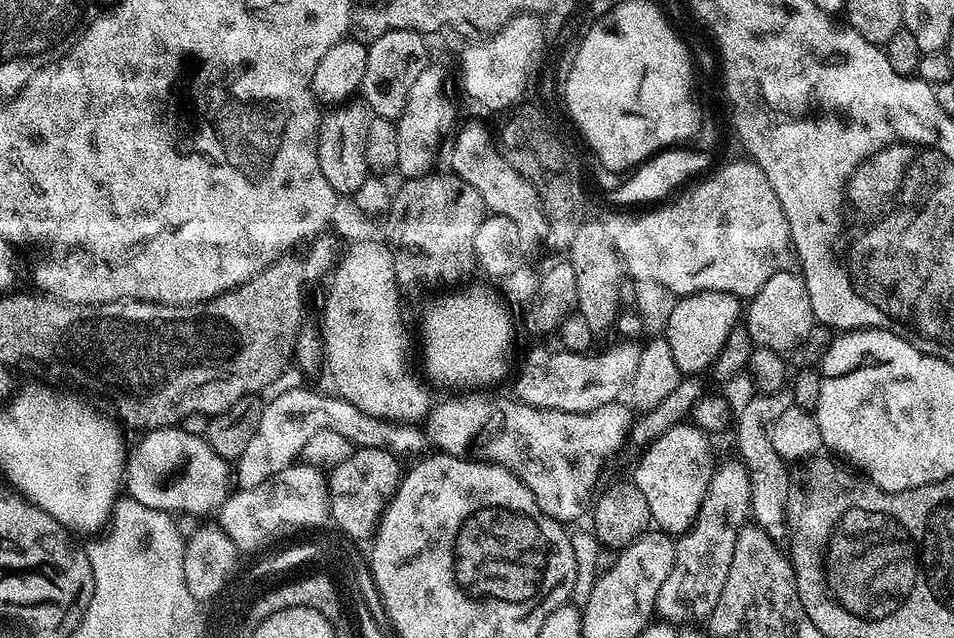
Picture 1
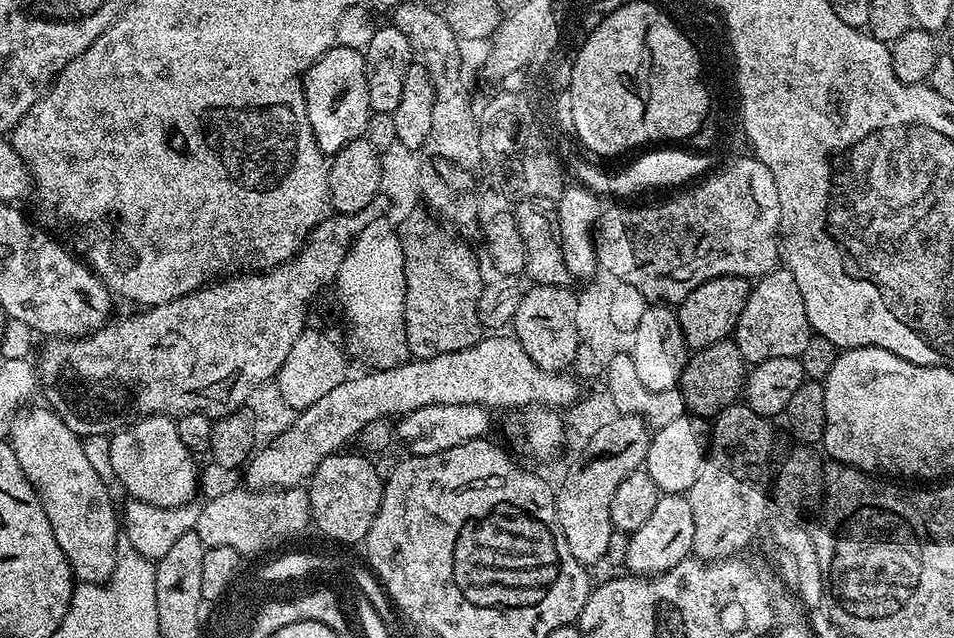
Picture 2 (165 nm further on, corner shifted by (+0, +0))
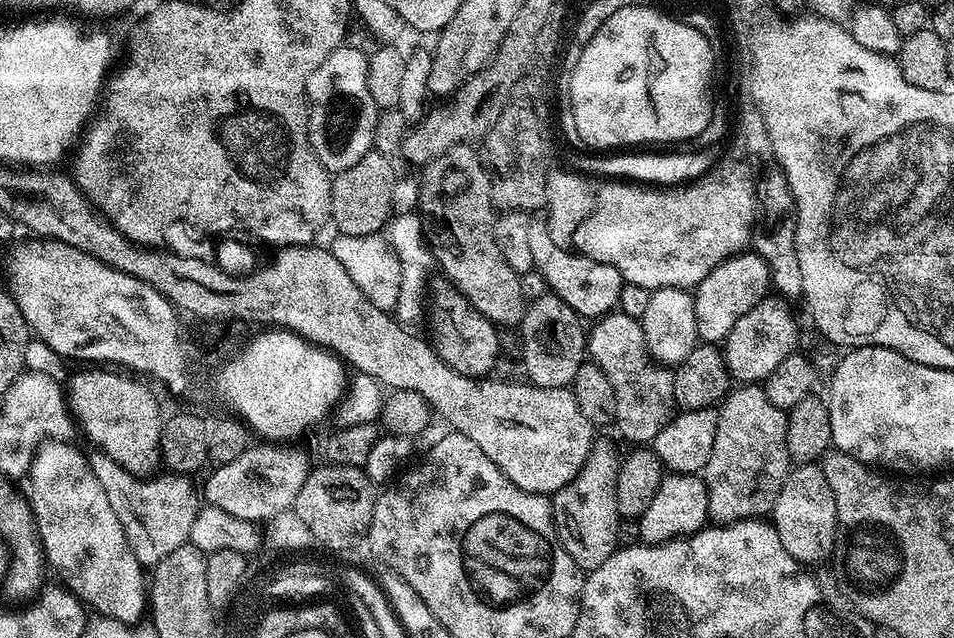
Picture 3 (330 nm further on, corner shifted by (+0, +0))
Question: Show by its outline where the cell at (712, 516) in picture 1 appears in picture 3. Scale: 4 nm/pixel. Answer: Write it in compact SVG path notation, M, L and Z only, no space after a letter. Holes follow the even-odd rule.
M759 383L736 386L724 397L718 408L718 430L714 450L703 470L708 487L708 515L716 522L751 520L769 515L786 482L790 461L786 450L787 415L785 409L774 406Z

